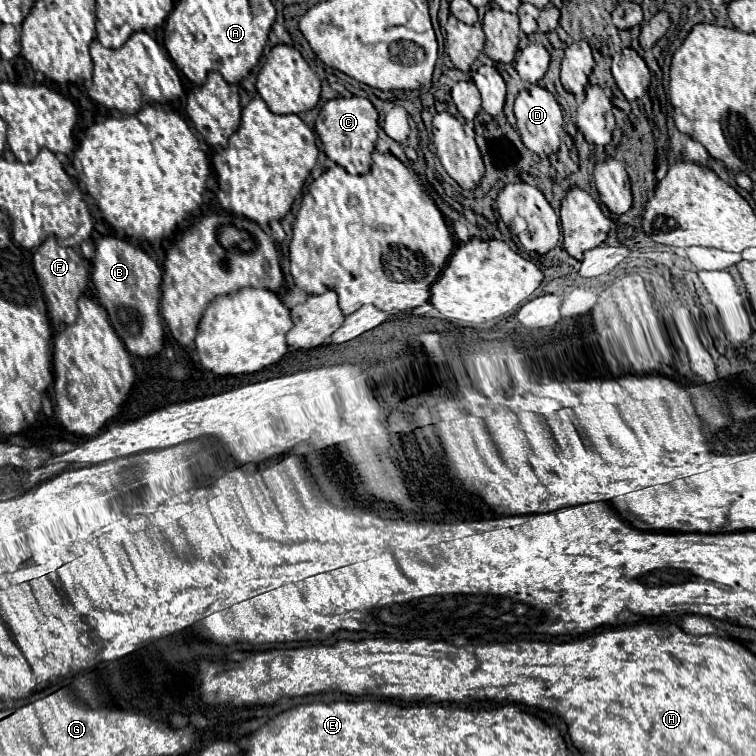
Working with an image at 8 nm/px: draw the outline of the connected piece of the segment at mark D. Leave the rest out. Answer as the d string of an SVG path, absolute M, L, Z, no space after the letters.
M528 85L524 91L518 93L514 101L514 115L516 115L516 129L520 133L520 139L532 153L536 153L538 157L550 157L552 153L558 151L564 137L564 117L558 101L550 91L538 85Z

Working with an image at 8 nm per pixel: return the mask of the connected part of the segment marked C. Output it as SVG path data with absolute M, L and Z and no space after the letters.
M336 97L324 103L316 119L316 133L324 145L324 153L352 175L364 175L372 165L372 151L378 137L378 113L364 97Z

